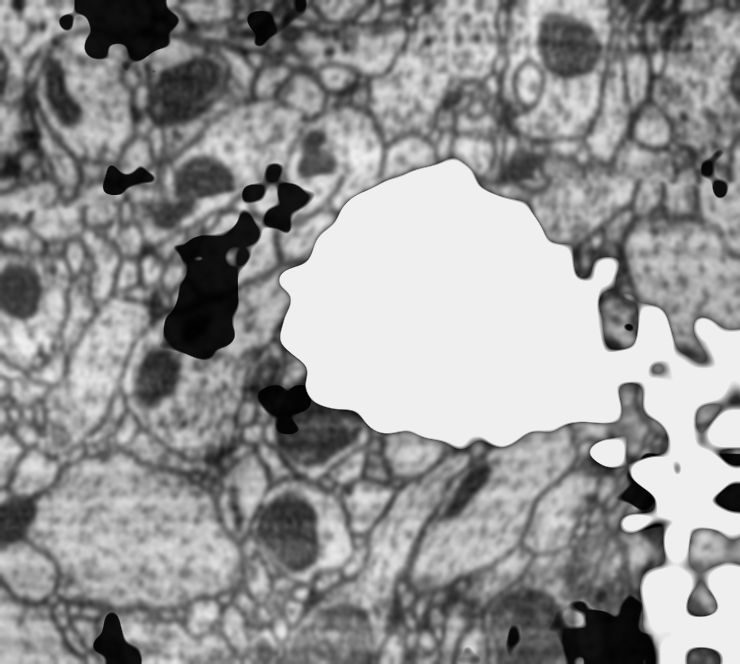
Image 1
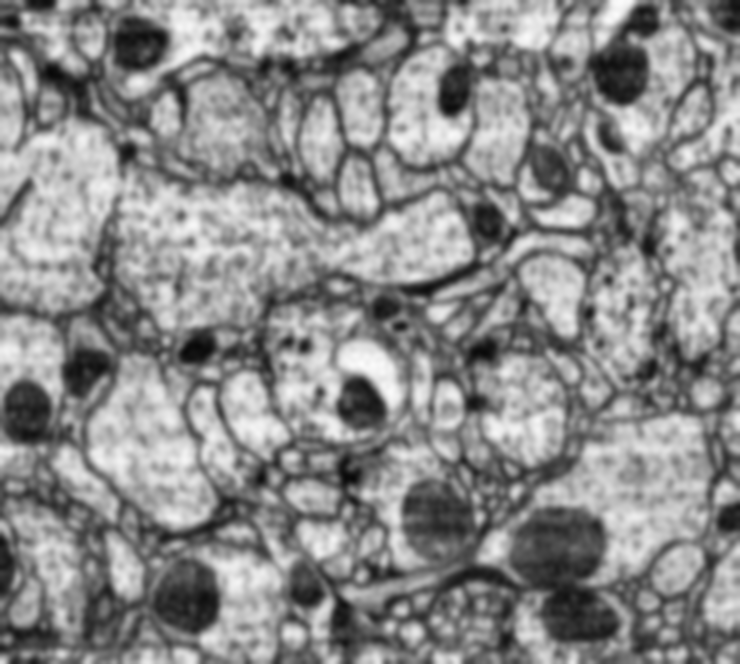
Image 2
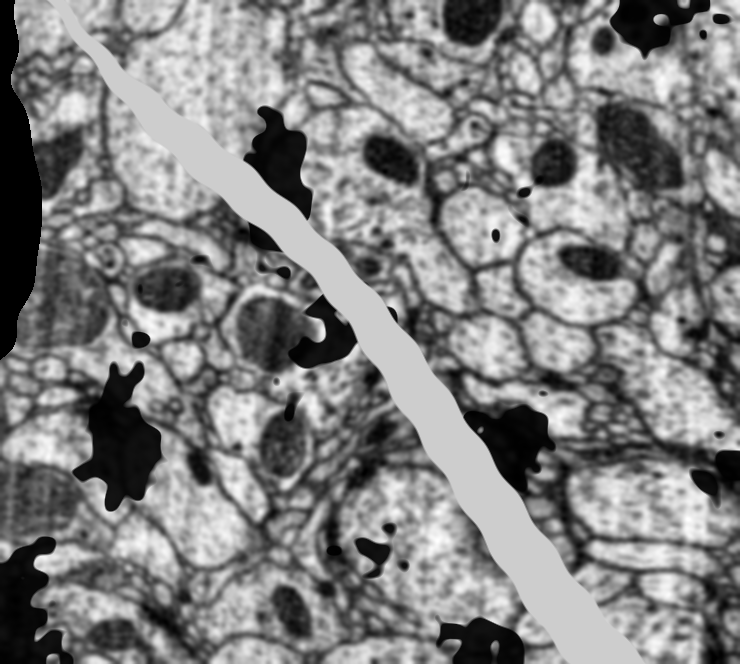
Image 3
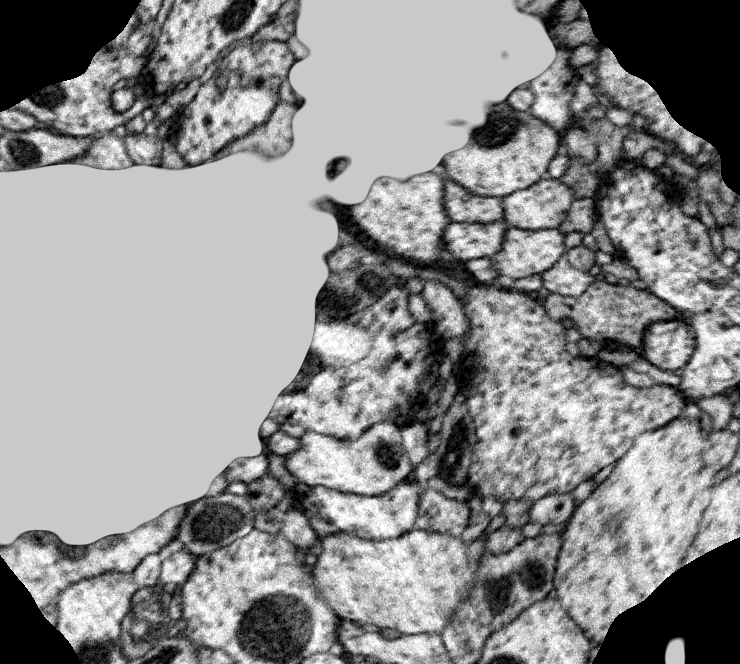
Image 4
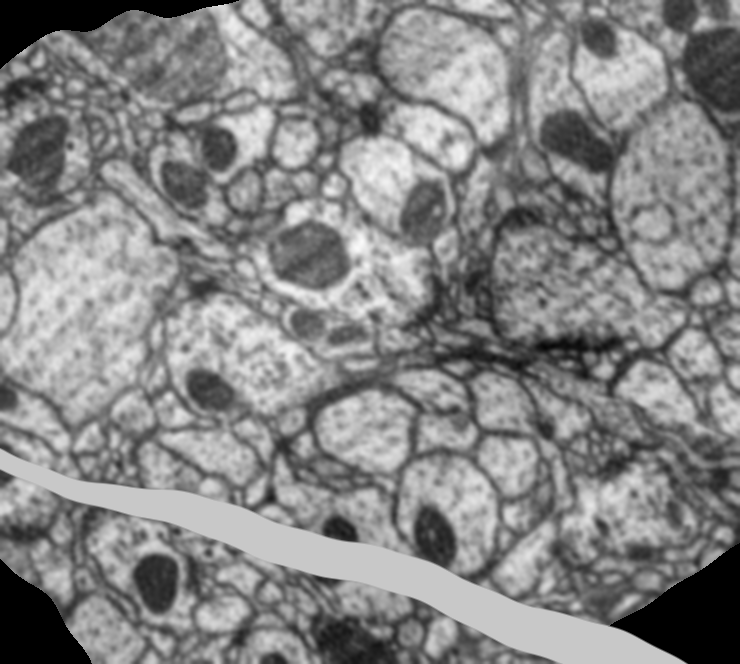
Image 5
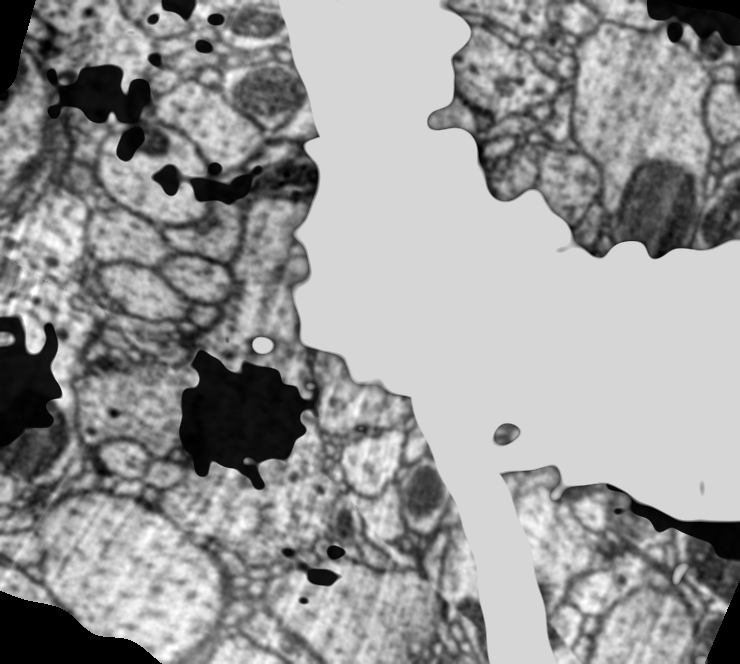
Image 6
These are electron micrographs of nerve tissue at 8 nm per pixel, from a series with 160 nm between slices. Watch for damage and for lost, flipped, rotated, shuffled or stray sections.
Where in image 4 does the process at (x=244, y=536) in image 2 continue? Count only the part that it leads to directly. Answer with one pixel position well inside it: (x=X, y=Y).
(x=296, y=527)

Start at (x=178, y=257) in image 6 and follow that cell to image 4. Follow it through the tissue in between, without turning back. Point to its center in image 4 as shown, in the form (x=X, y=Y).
(x=464, y=240)

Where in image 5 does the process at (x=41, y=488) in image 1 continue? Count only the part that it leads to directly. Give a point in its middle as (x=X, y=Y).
(x=3, y=402)

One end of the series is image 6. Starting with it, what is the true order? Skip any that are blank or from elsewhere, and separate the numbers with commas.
6, 2, 4, 5, 3, 1

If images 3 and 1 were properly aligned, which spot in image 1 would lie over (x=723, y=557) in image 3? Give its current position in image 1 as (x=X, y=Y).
(x=615, y=3)

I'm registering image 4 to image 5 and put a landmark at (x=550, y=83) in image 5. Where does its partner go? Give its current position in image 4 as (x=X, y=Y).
(x=463, y=612)

